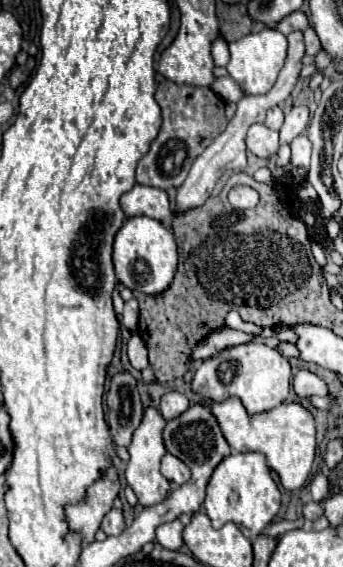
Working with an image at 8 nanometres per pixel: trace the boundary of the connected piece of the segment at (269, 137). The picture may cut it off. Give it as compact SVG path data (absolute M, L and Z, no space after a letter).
M255 123L255 127L249 127L245 143L253 155L257 155L261 159L269 159L279 149L279 133L271 131L269 127L265 127L261 123Z

